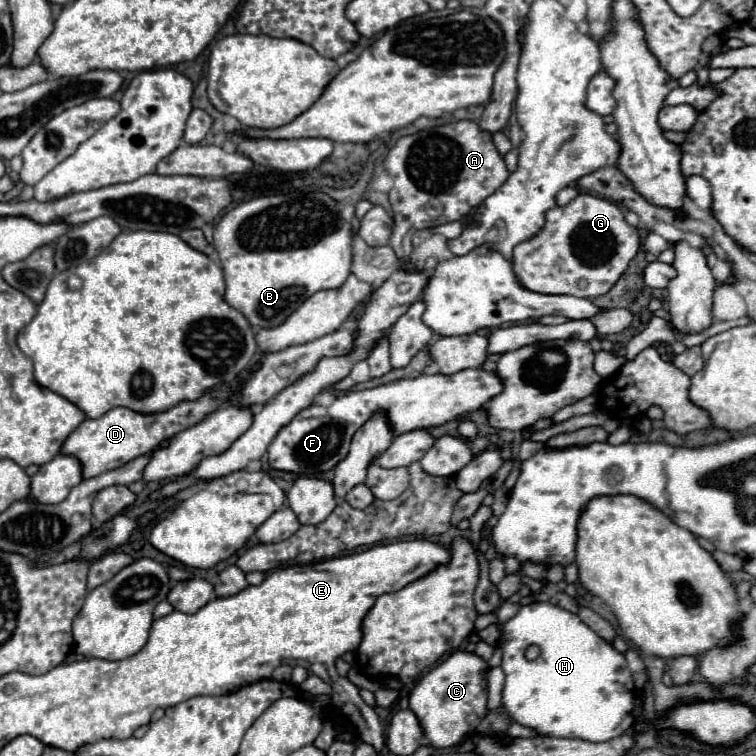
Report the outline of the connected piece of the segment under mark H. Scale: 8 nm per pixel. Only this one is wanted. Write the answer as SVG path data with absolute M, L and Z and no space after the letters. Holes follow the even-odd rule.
M531 603L521 607L517 615L503 625L503 637L501 669L505 673L505 683L501 701L515 723L541 735L577 737L593 743L615 739L633 727L633 679L625 657L615 651L611 643L595 635L595 631L591 631L591 627L587 627L575 613L551 603ZM529 645L537 645L541 649L541 655L533 661L525 657L525 649Z

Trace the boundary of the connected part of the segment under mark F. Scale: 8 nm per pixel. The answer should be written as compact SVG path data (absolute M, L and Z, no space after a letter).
M465 369L453 375L419 375L391 381L375 389L351 391L343 397L337 397L333 405L319 407L311 405L295 415L295 419L285 425L269 447L269 467L297 473L297 475L317 475L333 469L349 453L351 439L355 431L367 423L375 413L385 411L389 427L395 435L409 433L415 429L427 429L443 425L447 421L459 419L461 415L481 409L491 397L503 389L495 373L483 369Z

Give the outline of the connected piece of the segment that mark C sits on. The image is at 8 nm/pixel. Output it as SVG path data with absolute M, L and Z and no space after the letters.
M455 651L437 667L427 671L409 695L409 709L419 719L423 735L433 747L459 745L487 715L487 663L475 653Z

